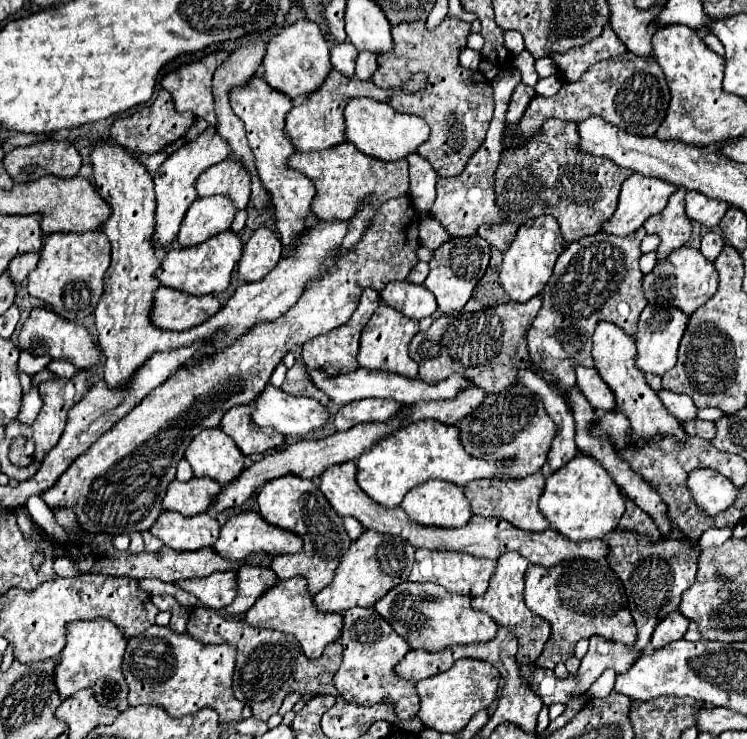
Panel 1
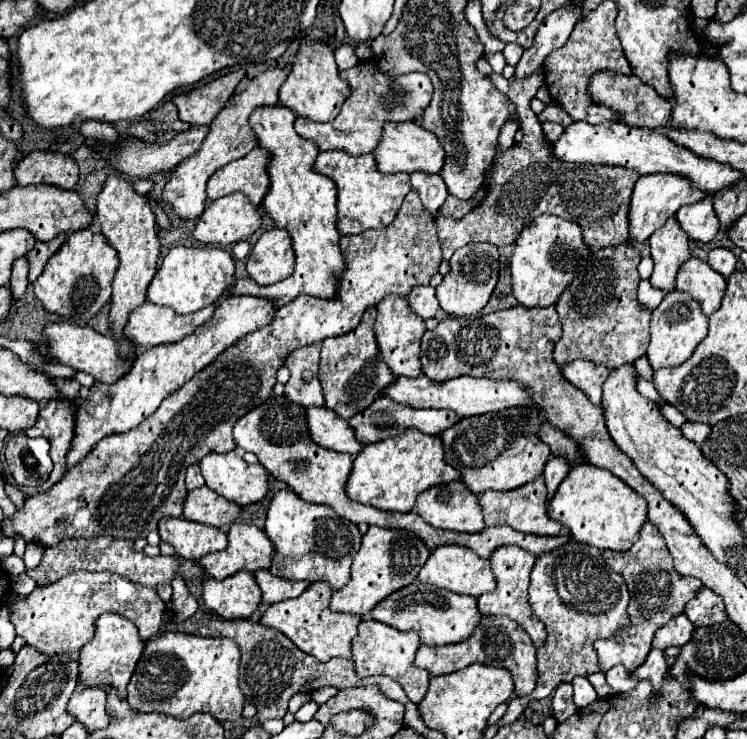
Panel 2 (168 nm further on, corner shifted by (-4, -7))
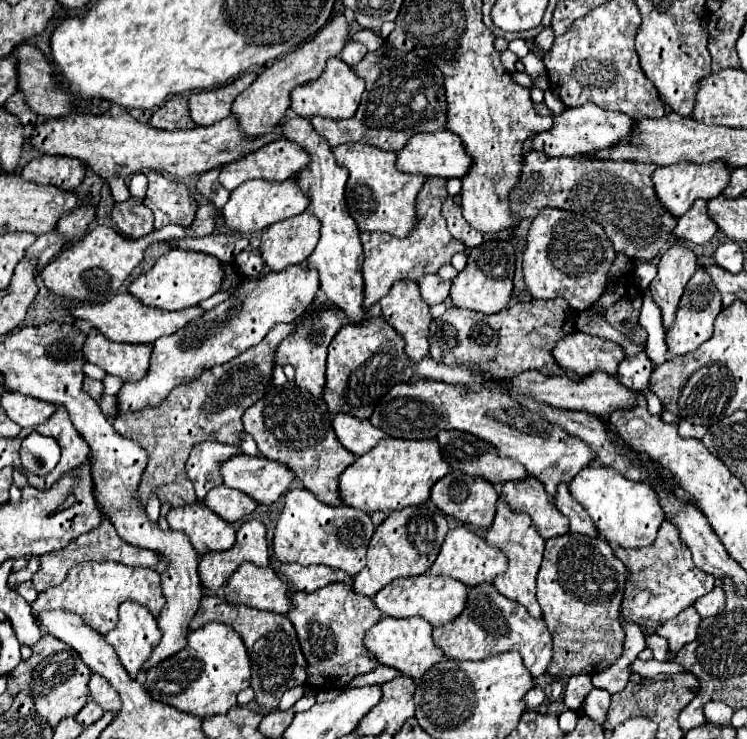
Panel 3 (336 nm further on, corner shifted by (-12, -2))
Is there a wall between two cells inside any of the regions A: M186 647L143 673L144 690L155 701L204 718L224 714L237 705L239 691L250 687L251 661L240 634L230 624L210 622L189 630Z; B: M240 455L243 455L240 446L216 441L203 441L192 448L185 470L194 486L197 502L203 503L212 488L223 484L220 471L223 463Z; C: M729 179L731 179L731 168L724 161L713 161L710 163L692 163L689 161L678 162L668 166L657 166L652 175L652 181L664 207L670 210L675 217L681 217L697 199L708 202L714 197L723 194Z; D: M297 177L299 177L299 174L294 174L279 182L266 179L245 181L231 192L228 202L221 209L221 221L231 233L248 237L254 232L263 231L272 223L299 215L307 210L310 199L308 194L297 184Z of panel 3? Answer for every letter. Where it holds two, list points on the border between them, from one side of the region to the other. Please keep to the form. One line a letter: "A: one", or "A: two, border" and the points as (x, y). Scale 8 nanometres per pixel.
A: one
B: one
C: one
D: one

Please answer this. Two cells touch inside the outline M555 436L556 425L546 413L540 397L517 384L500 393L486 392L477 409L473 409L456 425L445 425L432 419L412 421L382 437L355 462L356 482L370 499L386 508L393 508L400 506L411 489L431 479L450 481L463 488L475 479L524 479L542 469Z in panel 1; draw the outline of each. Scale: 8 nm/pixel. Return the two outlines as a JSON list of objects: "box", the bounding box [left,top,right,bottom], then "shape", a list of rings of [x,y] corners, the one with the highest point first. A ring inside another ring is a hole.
[{"box":[456,384,556,479],"shape":[[[517,384],[506,388],[500,393],[488,393],[482,399],[477,409],[473,409],[467,417],[463,417],[460,422],[456,422],[456,428],[460,433],[460,442],[464,450],[471,457],[484,461],[491,461],[499,466],[491,479],[524,479],[528,475],[538,473],[546,463],[546,458],[552,438],[556,436],[556,425],[554,420],[546,413],[546,408],[538,395],[526,390],[525,386]]]},{"box":[355,419,499,508],"shape":[[[432,419],[407,422],[373,443],[372,448],[364,451],[355,463],[356,482],[360,489],[386,508],[399,507],[411,489],[431,479],[450,481],[464,488],[475,479],[491,478],[499,469],[491,461],[468,455],[455,425]]]}]

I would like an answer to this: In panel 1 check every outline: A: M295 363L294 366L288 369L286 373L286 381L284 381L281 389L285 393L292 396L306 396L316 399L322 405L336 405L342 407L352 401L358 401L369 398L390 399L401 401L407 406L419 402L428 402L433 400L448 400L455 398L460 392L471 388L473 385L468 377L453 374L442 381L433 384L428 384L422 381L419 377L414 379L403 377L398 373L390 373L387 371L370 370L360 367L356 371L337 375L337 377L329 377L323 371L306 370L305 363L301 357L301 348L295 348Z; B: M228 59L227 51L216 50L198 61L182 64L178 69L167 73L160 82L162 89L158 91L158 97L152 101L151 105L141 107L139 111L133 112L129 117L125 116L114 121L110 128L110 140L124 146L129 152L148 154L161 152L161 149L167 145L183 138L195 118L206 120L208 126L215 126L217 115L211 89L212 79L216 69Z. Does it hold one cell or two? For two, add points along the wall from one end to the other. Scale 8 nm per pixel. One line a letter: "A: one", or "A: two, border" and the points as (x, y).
A: two, border (308, 371), (312, 383), (327, 396), (332, 404)
B: two, border (162, 88), (169, 94), (177, 110), (180, 112), (187, 110), (195, 117)

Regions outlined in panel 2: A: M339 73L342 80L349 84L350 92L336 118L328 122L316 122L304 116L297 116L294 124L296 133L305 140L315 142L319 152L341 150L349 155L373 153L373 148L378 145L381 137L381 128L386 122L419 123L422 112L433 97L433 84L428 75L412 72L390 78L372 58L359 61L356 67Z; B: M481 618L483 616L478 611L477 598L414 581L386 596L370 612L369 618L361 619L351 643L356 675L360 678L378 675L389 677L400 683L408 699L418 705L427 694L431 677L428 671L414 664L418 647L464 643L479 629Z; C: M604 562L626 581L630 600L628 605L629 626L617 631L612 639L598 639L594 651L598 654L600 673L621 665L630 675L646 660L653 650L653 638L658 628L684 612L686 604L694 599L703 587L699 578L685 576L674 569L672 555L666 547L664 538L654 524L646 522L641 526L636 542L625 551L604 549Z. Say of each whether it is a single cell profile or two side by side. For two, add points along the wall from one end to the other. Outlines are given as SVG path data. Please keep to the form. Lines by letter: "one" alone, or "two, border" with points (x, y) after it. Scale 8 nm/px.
A: one
B: two, border (369, 618), (375, 618), (384, 624), (391, 625), (402, 631), (413, 631), (421, 644)
C: one

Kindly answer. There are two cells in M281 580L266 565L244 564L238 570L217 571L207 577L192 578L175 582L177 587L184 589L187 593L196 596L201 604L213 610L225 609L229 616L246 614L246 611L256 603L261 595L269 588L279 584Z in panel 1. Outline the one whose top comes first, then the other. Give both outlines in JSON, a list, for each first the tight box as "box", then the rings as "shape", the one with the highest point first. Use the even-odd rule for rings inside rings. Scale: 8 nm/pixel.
[{"box":[225,564,281,616],"shape":[[[244,564],[237,570],[237,594],[231,605],[225,608],[229,616],[246,614],[269,588],[281,580],[266,565]]]},{"box":[175,570,237,610],"shape":[[[237,570],[217,571],[207,577],[175,582],[177,587],[196,596],[201,604],[213,610],[225,609],[237,594]]]}]

